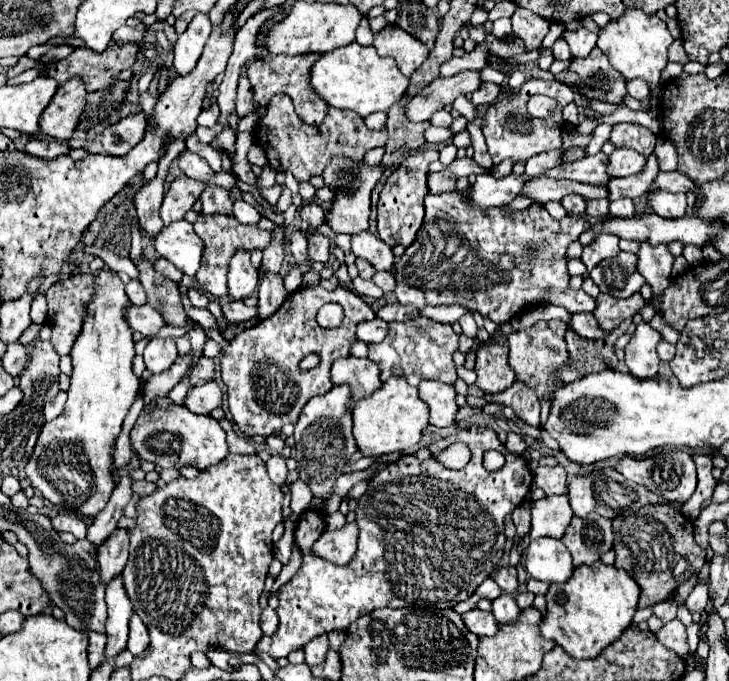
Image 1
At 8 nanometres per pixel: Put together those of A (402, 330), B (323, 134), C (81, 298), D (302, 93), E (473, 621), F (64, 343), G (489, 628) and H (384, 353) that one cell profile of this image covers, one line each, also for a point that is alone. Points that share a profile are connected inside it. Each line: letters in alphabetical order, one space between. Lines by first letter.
A H
B
C F
D
E G

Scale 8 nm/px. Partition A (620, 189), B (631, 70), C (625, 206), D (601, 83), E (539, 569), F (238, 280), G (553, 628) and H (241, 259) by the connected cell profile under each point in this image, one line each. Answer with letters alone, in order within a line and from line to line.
A
B
C
D
E
F H
G

